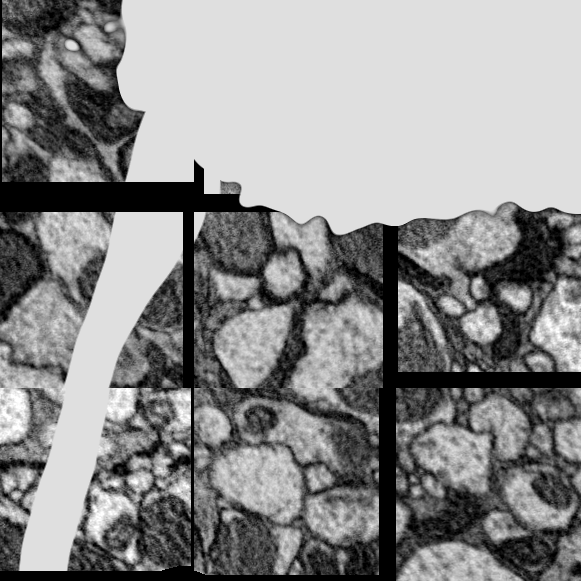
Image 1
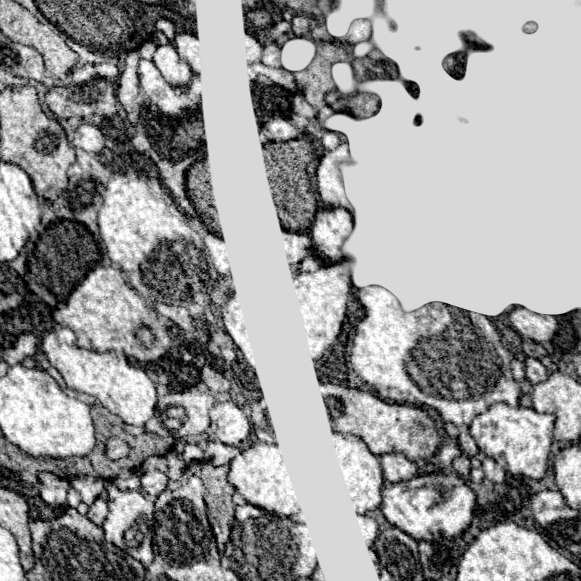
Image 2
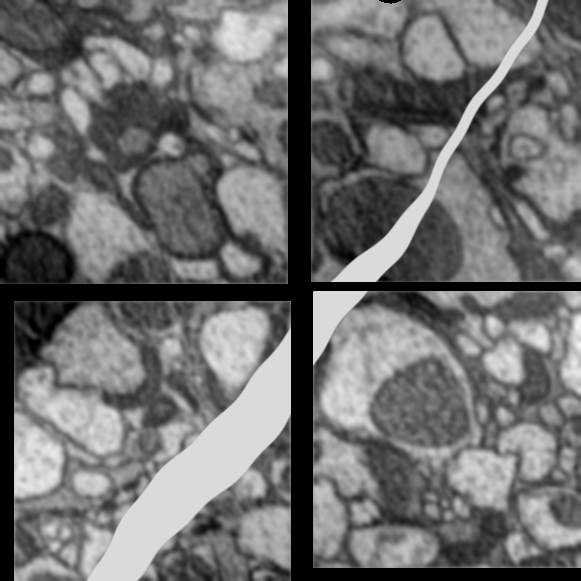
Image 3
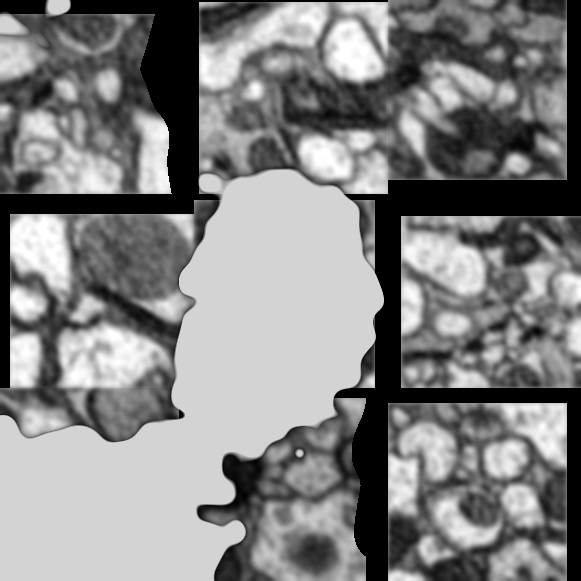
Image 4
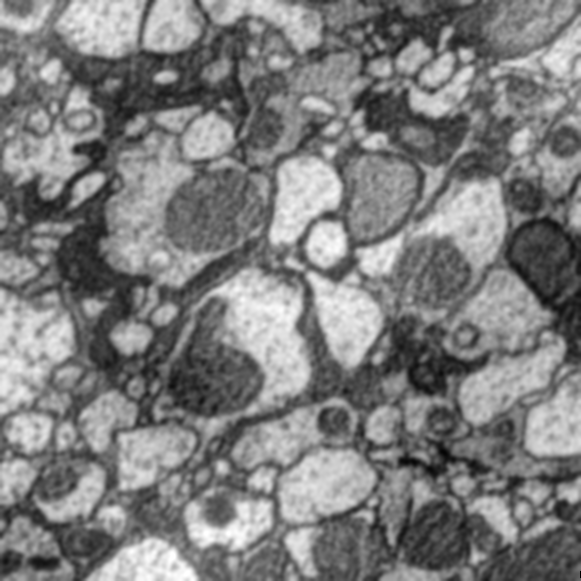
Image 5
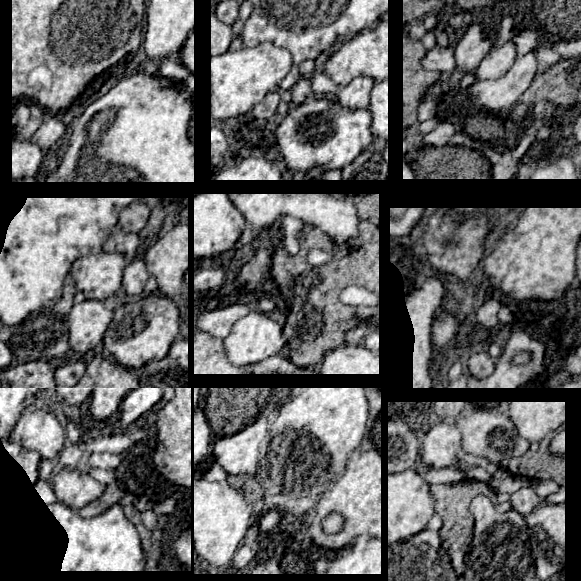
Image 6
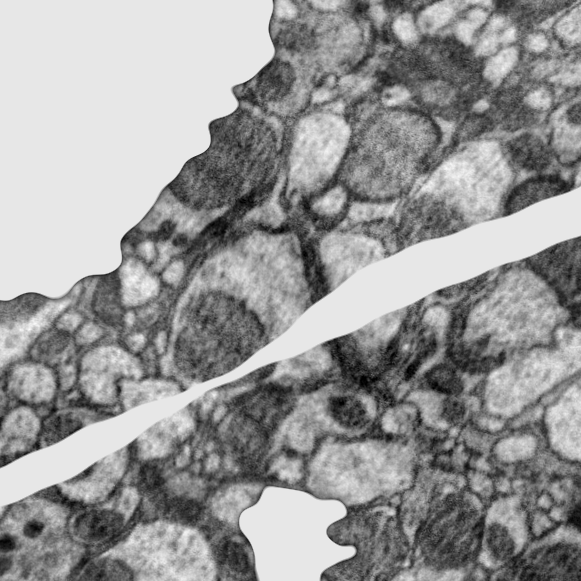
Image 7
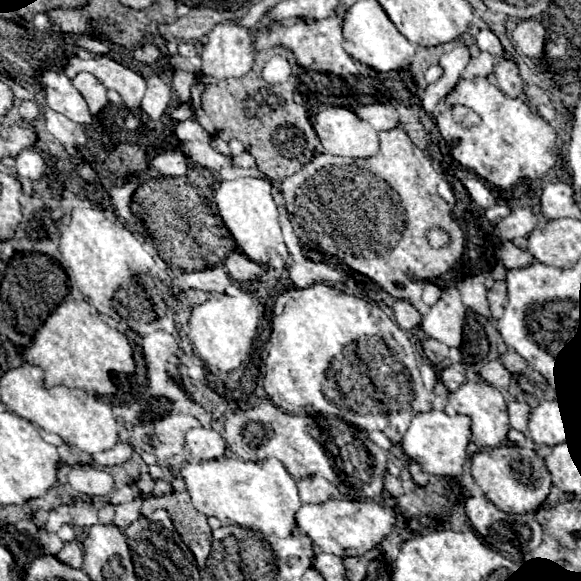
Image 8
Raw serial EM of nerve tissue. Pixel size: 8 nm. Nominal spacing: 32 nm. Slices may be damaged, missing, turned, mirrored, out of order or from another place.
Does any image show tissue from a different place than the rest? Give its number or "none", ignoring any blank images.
none

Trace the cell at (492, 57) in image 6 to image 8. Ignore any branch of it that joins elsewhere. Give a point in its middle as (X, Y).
(96, 94)

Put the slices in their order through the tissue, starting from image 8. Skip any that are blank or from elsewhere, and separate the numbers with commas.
8, 7, 3, 4, 1, 2, 5, 6

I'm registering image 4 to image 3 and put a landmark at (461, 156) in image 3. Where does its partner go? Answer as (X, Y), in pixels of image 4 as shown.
(381, 154)

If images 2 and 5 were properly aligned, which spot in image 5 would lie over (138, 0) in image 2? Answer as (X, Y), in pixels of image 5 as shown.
(477, 3)

